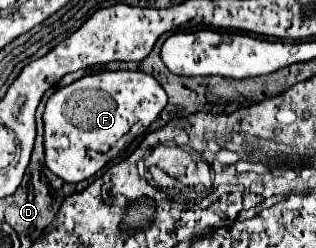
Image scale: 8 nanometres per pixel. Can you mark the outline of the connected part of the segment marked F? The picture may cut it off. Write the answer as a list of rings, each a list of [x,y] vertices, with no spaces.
[[[117,70],[93,73],[57,89],[43,111],[45,165],[65,183],[89,179],[109,163],[111,147],[135,123],[147,129],[163,111],[167,95],[155,77],[143,71]]]

